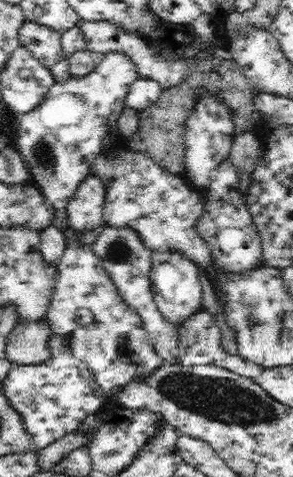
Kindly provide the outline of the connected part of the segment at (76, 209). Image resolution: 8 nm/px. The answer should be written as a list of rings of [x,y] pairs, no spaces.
[[[88,175],[81,182],[64,212],[68,216],[71,232],[86,234],[98,230],[104,224],[105,192],[106,187],[98,177]]]

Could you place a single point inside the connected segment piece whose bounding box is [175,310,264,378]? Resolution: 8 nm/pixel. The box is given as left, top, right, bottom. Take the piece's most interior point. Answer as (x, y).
(199, 341)

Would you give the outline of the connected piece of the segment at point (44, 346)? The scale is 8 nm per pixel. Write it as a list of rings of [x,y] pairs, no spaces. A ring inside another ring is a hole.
[[[19,320],[7,336],[7,360],[18,367],[34,367],[50,361],[48,333],[40,323]]]

